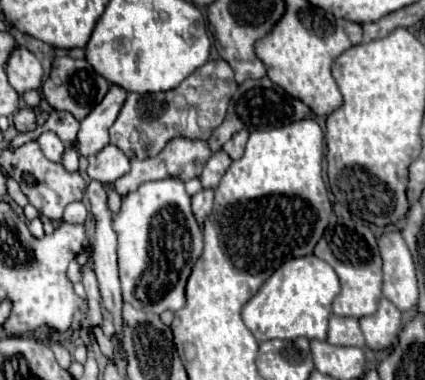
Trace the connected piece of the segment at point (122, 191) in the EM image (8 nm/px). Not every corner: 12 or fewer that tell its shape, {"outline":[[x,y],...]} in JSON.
{"outline":[[171,139],[149,159],[131,159],[113,183],[123,197],[141,183],[197,179],[213,155],[207,141]]}

